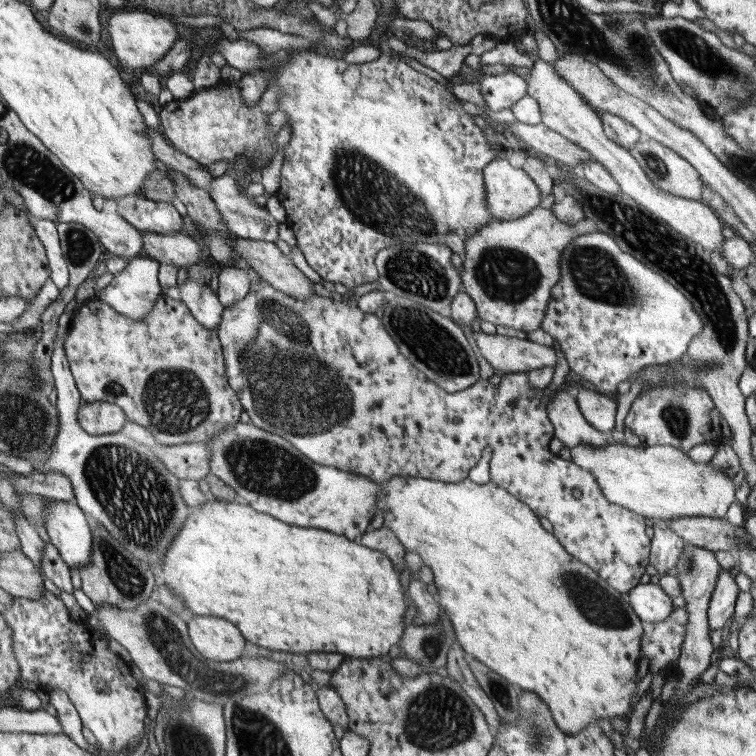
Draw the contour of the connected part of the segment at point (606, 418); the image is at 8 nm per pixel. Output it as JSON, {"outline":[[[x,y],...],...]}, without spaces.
{"outline":[[[579,388],[577,394],[577,406],[579,412],[583,414],[583,418],[599,432],[609,434],[613,432],[615,426],[615,410],[617,410],[617,402],[603,396],[603,394],[595,394],[591,390]]]}

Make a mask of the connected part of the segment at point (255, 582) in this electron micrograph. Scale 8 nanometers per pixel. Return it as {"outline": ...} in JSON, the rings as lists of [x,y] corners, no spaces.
{"outline":[[[207,500],[201,508],[189,510],[187,520],[185,530],[181,530],[177,542],[173,542],[173,550],[169,550],[169,558],[165,558],[165,566],[161,566],[163,580],[157,582],[173,586],[173,590],[189,602],[193,616],[225,618],[233,622],[253,646],[285,654],[339,652],[347,658],[381,658],[389,654],[393,646],[399,648],[405,632],[403,614],[407,604],[399,582],[401,572],[395,570],[393,562],[383,552],[327,530],[285,524],[239,500]]]}

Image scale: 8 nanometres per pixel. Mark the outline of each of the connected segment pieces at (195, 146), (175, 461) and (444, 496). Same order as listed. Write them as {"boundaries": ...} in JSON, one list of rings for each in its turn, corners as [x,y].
{"boundaries":[[[[219,80],[213,88],[197,90],[185,100],[173,100],[159,106],[157,116],[161,120],[161,134],[167,138],[167,142],[203,166],[217,160],[229,160],[235,174],[251,174],[253,180],[257,180],[259,172],[277,154],[277,134],[267,132],[269,114],[263,114],[257,106],[245,106],[239,96],[237,82]]],[[[205,444],[157,446],[159,460],[179,480],[201,480],[211,472],[211,448]]],[[[393,476],[385,488],[385,496],[381,496],[383,492],[379,492],[375,496],[375,508],[383,512],[383,526],[387,530],[391,530],[399,542],[405,546],[405,552],[415,552],[421,556],[425,568],[433,570],[435,576],[435,584],[437,586],[437,596],[439,596],[439,608],[445,612],[445,616],[449,616],[453,628],[455,628],[455,636],[457,636],[457,644],[461,646],[461,650],[465,650],[467,656],[479,660],[481,664],[489,666],[489,670],[497,672],[501,678],[509,680],[511,684],[519,686],[521,690],[533,692],[537,694],[537,698],[547,704],[547,710],[557,726],[557,730],[565,736],[577,736],[579,732],[583,732],[585,726],[595,726],[597,720],[629,720],[633,708],[631,708],[631,700],[635,696],[637,690],[637,664],[641,660],[641,636],[643,636],[643,626],[639,616],[633,612],[633,608],[629,606],[629,598],[627,594],[621,594],[619,590],[611,588],[605,580],[599,578],[599,574],[595,570],[591,570],[589,566],[585,566],[583,562],[579,562],[577,558],[573,558],[555,538],[555,534],[545,532],[539,526],[539,516],[533,514],[533,510],[529,510],[525,504],[521,504],[517,498],[513,498],[505,488],[497,486],[497,484],[473,484],[469,478],[461,480],[461,482],[441,482],[441,480],[427,480],[427,478],[413,478],[413,476]]]]}

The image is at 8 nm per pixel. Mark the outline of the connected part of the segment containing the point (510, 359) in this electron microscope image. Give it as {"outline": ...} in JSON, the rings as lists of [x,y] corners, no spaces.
{"outline":[[[473,332],[471,340],[477,344],[481,358],[485,358],[499,376],[513,372],[533,372],[545,366],[555,368],[557,364],[557,352],[553,346],[539,346],[529,340],[483,332]]]}

